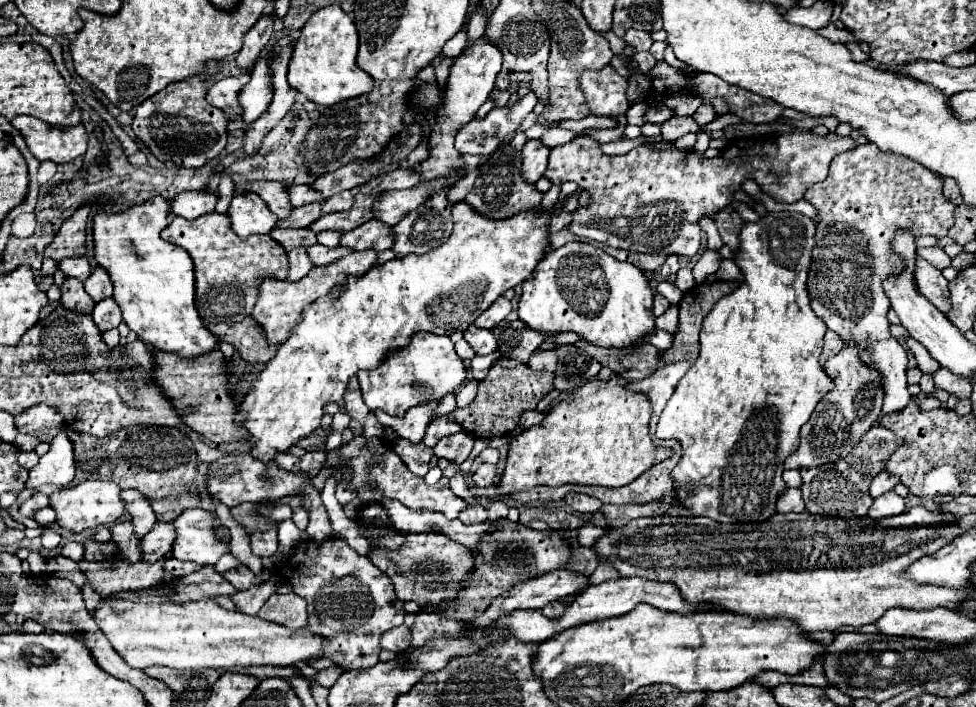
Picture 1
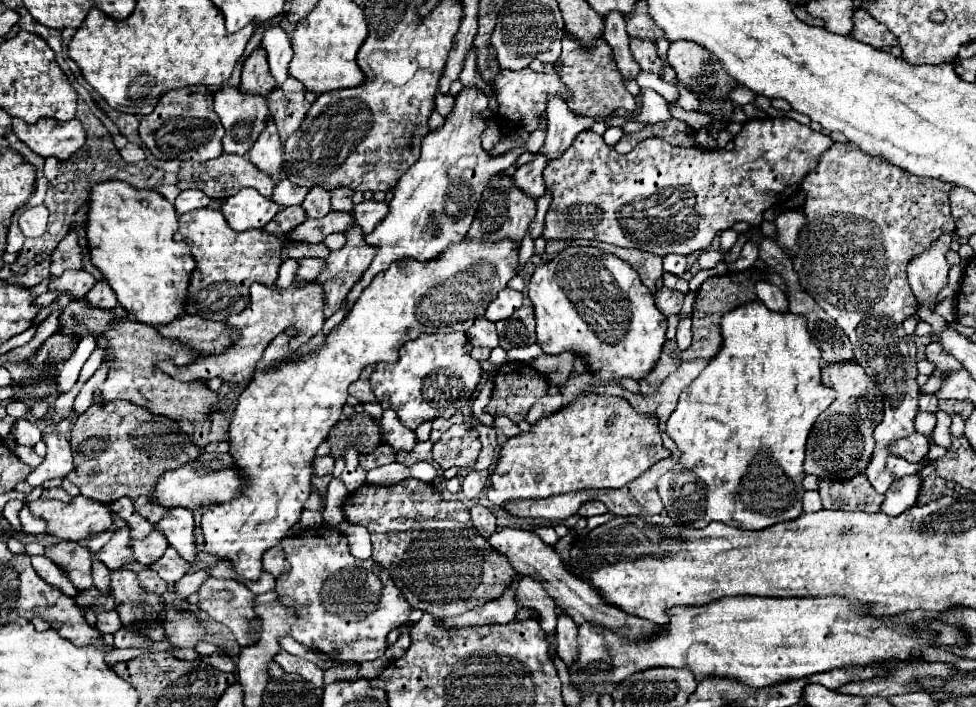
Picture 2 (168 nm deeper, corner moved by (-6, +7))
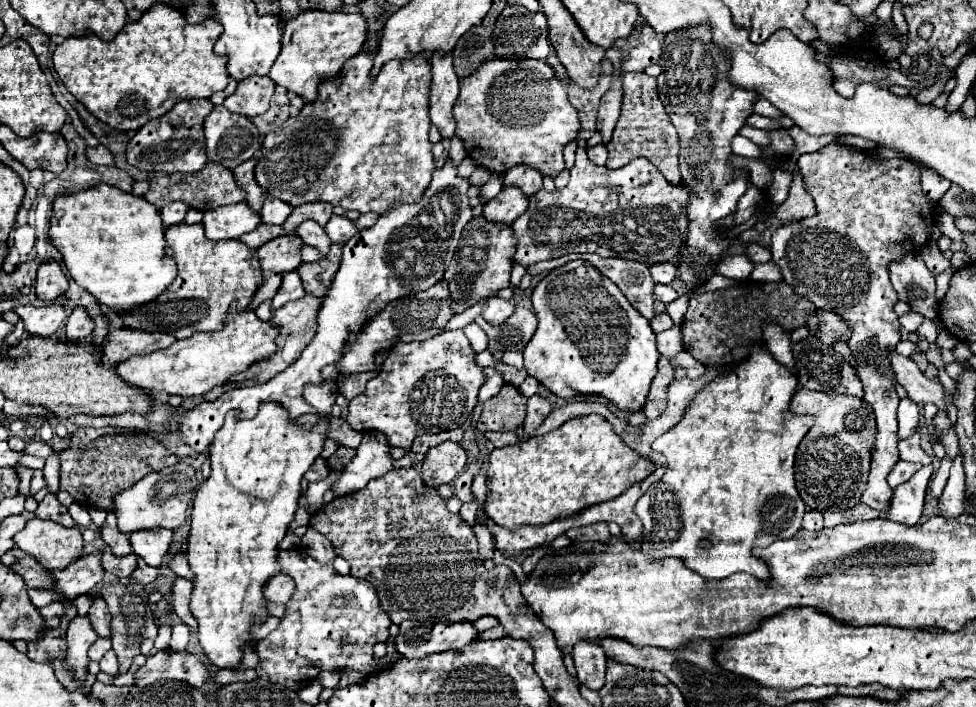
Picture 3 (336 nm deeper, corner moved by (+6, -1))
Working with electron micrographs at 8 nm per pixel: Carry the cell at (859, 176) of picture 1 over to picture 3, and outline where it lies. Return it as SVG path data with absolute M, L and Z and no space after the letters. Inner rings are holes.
M828 145L816 153L802 155L798 159L798 167L804 175L808 193L816 201L818 215L778 227L770 241L772 261L780 265L784 273L784 281L792 283L792 287L796 287L800 295L808 295L808 299L812 299L816 309L828 307L830 311L840 311L840 315L844 315L844 319L852 319L852 327L856 327L852 339L848 341L848 347L852 349L858 363L856 375L862 379L864 385L864 401L874 409L874 417L878 423L876 455L872 457L870 477L866 491L862 495L862 503L884 513L890 507L890 499L892 499L892 487L888 485L886 477L896 465L896 461L900 459L896 449L898 443L896 409L900 397L894 389L896 379L888 367L888 347L894 347L900 341L900 323L898 323L898 315L894 313L894 303L898 301L898 295L892 283L888 283L886 267L890 261L900 259L900 255L928 243L926 227L930 227L934 221L934 209L930 199L922 193L920 169L906 159L872 161L858 147Z

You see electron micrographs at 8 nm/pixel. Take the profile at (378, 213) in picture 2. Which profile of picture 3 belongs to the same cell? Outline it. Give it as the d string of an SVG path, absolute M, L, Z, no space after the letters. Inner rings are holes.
M332 215L330 221L326 223L324 231L328 233L328 237L332 239L332 243L346 243L352 235L356 235L356 227L348 217L340 217L340 215Z

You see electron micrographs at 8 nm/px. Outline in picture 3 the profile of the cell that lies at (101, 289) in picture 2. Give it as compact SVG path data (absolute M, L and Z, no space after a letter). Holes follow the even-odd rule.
M76 307L76 309L72 311L72 315L68 317L68 323L66 323L66 339L72 341L72 343L82 341L82 339L90 337L92 329L94 329L94 323L92 323L92 319L88 317L86 309Z

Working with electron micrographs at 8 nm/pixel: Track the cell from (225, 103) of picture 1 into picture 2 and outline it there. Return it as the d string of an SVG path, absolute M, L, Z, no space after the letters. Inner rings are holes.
M228 85L214 93L214 111L226 129L224 151L234 155L248 153L256 135L264 129L264 119L268 119L268 103L262 95L242 93Z

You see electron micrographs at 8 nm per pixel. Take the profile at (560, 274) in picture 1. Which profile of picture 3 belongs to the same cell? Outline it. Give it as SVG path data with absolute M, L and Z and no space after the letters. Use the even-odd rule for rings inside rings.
M570 261L564 267L550 271L532 293L538 329L524 349L524 367L530 377L538 379L550 393L562 399L576 395L602 395L622 411L642 411L650 383L656 375L660 353L656 351L656 335L650 321L642 317L622 295L622 291L596 267L584 261Z

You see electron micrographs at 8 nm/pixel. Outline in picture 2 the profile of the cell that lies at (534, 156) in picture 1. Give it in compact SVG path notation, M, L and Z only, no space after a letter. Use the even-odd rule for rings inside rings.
M536 153L530 163L518 167L518 171L514 173L516 185L522 191L528 191L530 195L534 195L534 199L540 197L540 195L544 195L546 185L544 185L544 179L542 179L542 171L544 171L546 165L548 165L546 155L544 153Z

